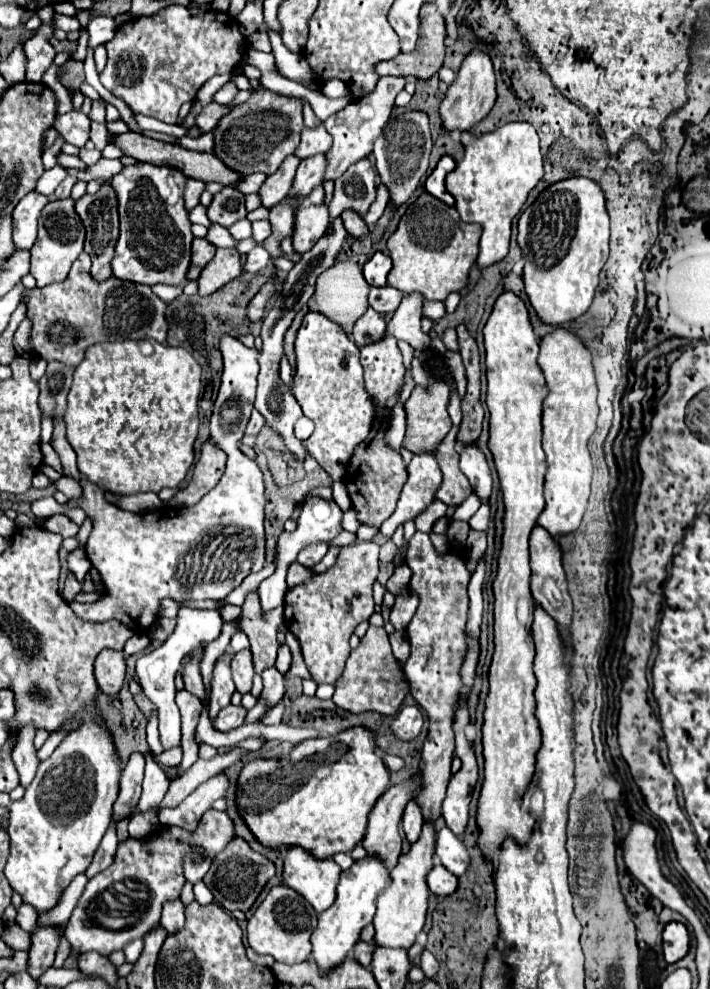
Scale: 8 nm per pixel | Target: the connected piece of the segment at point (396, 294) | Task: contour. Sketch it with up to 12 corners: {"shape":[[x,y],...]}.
{"shape":[[391,286],[371,288],[369,306],[381,314],[395,312],[401,292]]}

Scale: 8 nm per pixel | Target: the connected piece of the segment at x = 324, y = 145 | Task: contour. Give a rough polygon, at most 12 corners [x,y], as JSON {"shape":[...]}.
{"shape":[[325,124],[303,128],[295,154],[303,160],[329,150]]}

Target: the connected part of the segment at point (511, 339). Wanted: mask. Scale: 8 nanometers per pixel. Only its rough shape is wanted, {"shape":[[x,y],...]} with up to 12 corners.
{"shape":[[527,304],[485,324],[489,450],[505,502],[479,844],[527,842],[535,720],[529,534],[547,396]]}

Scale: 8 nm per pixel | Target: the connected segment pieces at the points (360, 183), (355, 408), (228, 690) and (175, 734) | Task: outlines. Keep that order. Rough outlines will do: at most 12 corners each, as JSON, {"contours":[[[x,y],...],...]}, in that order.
{"contours":[[[367,158],[335,182],[331,218],[353,210],[363,218],[377,196]],[[307,312],[291,392],[309,454],[337,482],[369,436],[357,344]],[[223,654],[213,670],[209,716],[231,704],[235,684],[231,654]],[[183,606],[175,632],[137,660],[163,750],[181,744],[179,662],[221,634],[219,610]]]}

